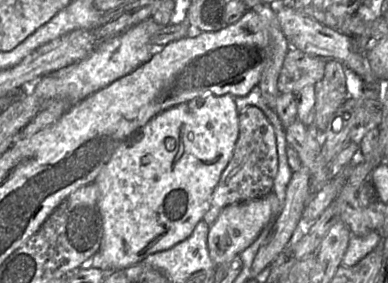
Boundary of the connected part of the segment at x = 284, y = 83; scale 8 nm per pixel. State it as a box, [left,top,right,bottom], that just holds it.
[277,49,325,95]

